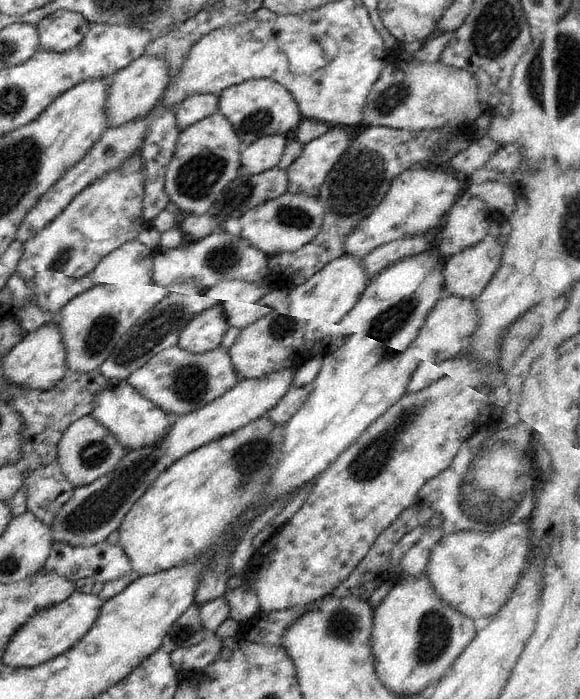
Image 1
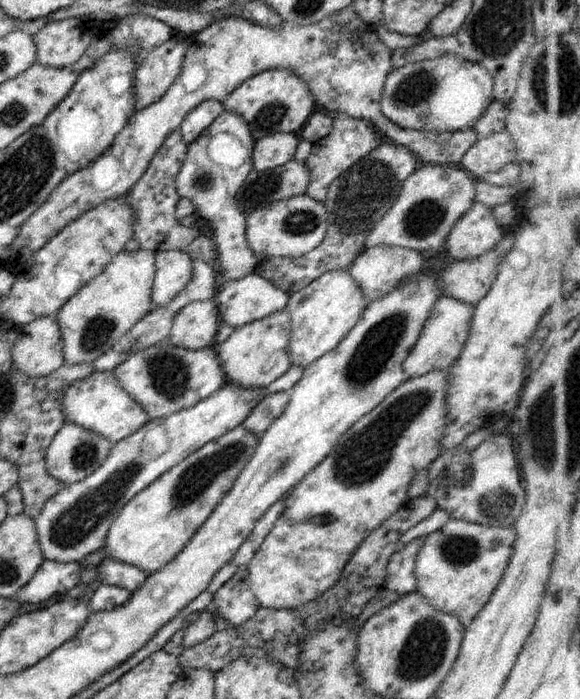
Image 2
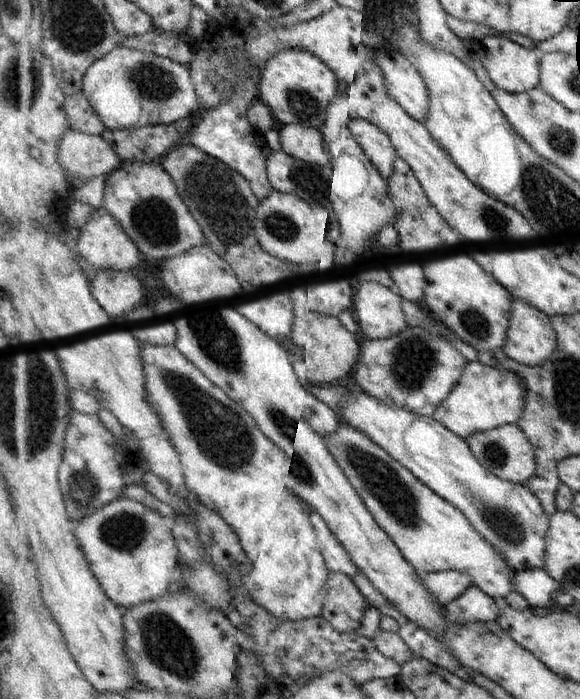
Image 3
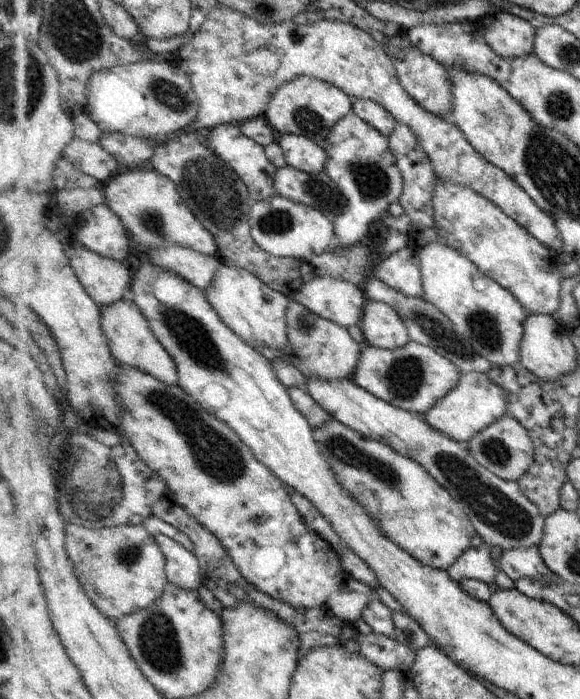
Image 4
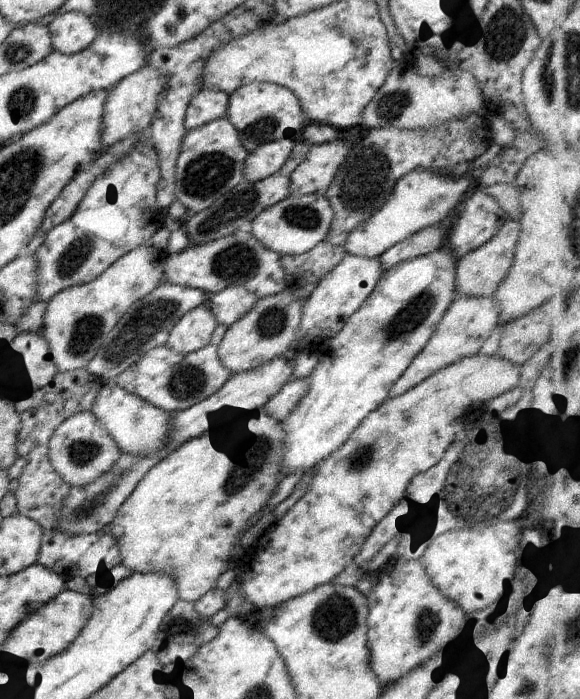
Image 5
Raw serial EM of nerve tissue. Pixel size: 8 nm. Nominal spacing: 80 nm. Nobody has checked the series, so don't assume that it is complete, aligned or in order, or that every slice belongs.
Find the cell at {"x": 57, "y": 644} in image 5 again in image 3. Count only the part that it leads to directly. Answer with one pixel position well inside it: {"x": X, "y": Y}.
{"x": 566, "y": 647}

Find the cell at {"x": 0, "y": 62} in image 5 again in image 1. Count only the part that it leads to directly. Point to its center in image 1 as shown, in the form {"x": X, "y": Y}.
{"x": 17, "y": 43}

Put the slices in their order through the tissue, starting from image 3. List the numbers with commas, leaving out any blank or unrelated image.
3, 2, 4, 1, 5

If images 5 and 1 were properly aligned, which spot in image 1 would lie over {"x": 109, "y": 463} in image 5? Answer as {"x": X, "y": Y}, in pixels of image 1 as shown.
{"x": 119, "y": 466}

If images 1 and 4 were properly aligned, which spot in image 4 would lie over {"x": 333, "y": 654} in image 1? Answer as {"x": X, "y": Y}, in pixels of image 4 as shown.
{"x": 256, "y": 651}

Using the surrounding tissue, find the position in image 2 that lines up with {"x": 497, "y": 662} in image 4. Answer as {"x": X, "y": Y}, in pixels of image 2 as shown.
{"x": 89, "y": 667}

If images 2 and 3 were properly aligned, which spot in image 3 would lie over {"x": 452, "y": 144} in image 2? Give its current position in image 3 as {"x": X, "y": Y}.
{"x": 126, "y": 144}

